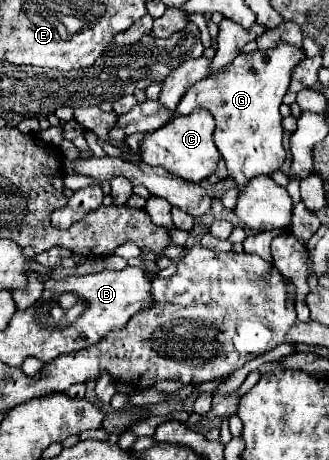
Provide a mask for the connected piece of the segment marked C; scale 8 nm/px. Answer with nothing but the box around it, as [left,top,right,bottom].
[141,109,219,183]

